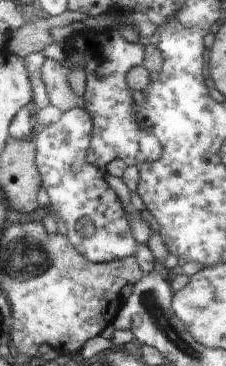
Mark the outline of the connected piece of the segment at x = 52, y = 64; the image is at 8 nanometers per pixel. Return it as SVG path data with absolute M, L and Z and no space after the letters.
M45 58L40 73L49 104L60 109L63 113L72 108L85 108L85 101L74 93L64 72L65 68L62 68L58 62Z

